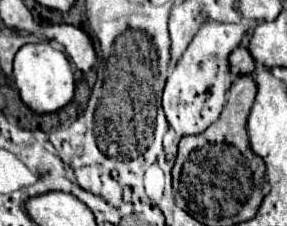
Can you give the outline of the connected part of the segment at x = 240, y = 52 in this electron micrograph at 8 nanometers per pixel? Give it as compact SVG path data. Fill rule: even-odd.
M243 46L235 48L235 50L229 54L229 64L231 64L231 72L233 72L235 76L251 74L253 68L255 68L255 60L253 60L253 56L251 56L249 50L243 48Z

